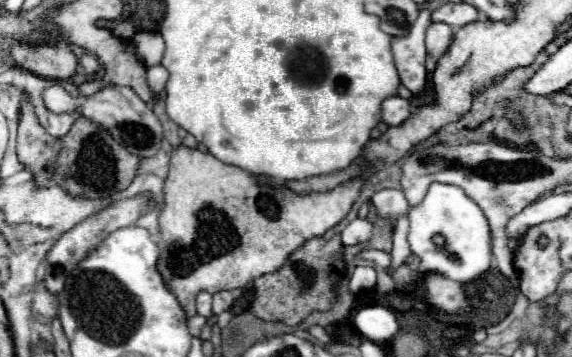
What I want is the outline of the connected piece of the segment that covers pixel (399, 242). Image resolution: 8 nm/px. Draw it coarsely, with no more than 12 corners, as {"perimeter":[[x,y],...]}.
{"perimeter":[[408,220],[396,224],[392,266],[398,268],[410,256],[406,234]]}

